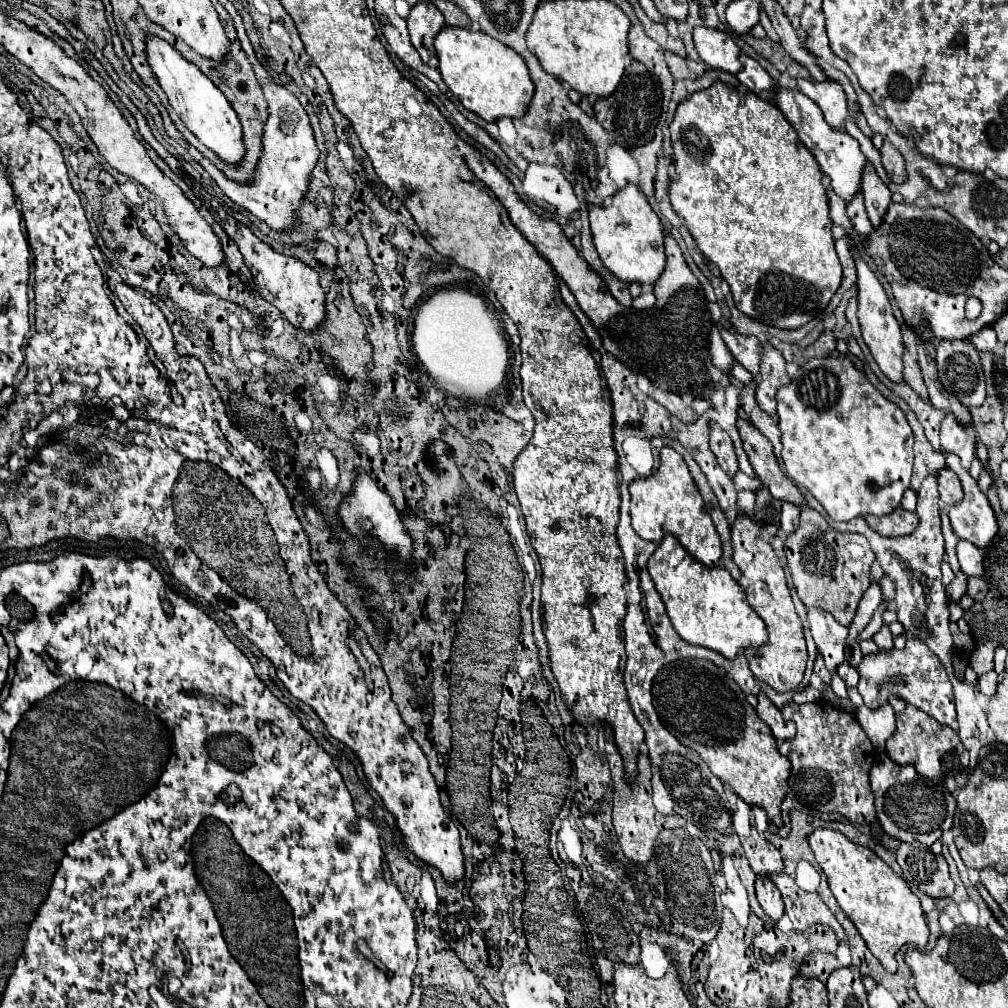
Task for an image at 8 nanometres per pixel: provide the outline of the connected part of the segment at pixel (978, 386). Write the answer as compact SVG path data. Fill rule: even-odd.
M940 340L936 346L936 366L942 386L948 394L958 398L966 408L982 406L982 402L986 400L984 370L980 364L980 354L970 340Z

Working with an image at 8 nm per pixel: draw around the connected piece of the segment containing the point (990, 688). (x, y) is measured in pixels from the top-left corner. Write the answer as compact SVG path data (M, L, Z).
M994 670L978 678L978 688L980 688L980 692L986 694L986 696L992 696L992 694L996 692L996 684L998 684L998 682L996 682L996 672L994 672Z

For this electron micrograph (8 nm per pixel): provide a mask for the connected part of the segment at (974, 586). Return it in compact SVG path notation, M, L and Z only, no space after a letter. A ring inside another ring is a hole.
M968 576L968 590L966 590L966 594L974 600L974 602L982 602L984 600L984 596L986 596L986 592L988 592L988 584L986 584L986 580L982 580L980 576Z

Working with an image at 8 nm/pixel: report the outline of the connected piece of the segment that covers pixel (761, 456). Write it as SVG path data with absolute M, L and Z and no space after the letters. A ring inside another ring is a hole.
M738 418L736 428L740 432L740 438L744 442L744 452L748 454L748 460L756 476L770 490L770 494L778 500L802 506L802 494L796 488L796 484L790 478L786 478L786 474L780 470L770 440L766 440L766 436L756 426L752 426L750 420Z

